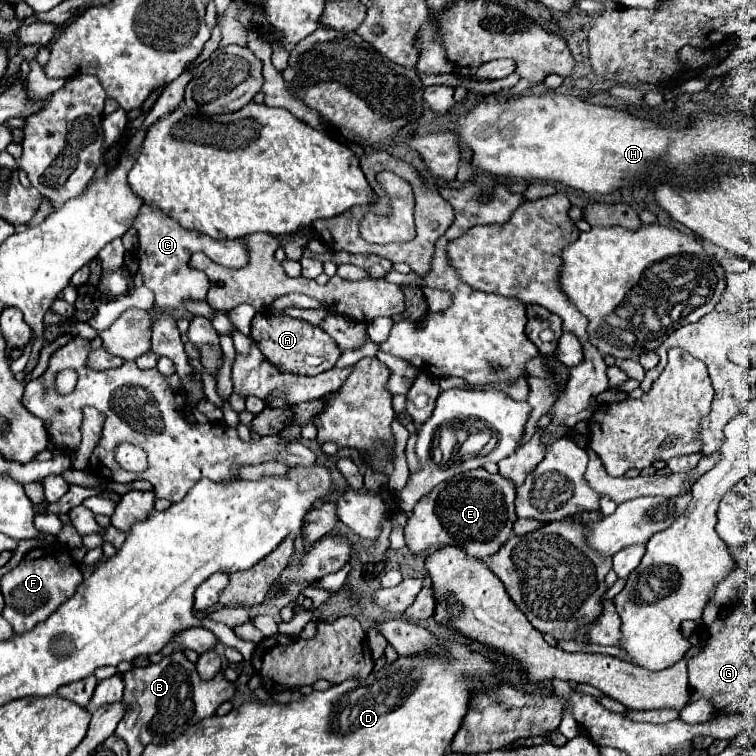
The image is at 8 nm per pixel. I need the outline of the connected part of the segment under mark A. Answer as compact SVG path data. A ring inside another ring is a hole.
M274 309L260 311L254 315L250 337L256 339L262 355L282 373L318 375L322 371L328 371L330 367L334 367L336 359L340 357L340 349L336 347L336 341L326 331L322 331L316 325L310 325L308 321L294 319L282 311L274 311ZM304 355L318 355L324 359L324 363L320 363L318 367L308 367L308 365L304 365Z

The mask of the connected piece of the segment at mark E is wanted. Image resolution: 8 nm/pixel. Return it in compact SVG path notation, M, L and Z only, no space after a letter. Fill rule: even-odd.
M472 469L456 475L452 481L436 485L424 495L408 519L404 529L406 543L412 553L442 545L458 545L476 559L486 559L498 551L512 533L514 513L514 487L502 475L490 475L484 469Z

